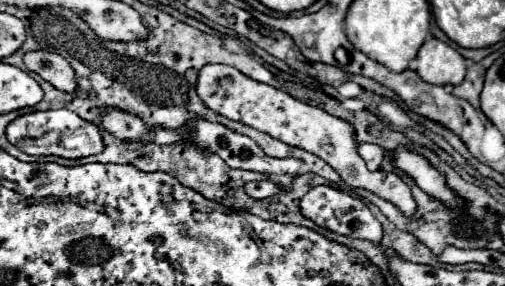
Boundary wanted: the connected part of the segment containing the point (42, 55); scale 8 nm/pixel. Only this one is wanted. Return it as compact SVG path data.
M30 51L30 53L24 53L24 65L64 93L76 93L78 89L76 73L64 57L60 57L55 52Z

